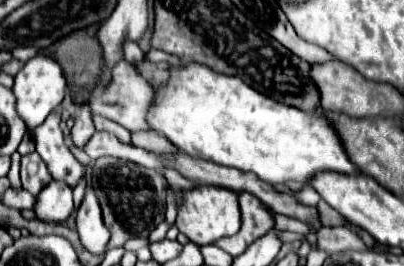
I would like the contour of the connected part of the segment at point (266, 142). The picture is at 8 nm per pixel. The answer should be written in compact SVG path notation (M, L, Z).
M188 62L182 70L170 68L170 72L172 84L164 92L158 90L156 104L148 112L148 122L154 132L164 134L188 156L252 172L272 186L286 182L308 184L320 172L360 172L348 158L328 118L276 102L240 78L212 72L196 62Z

